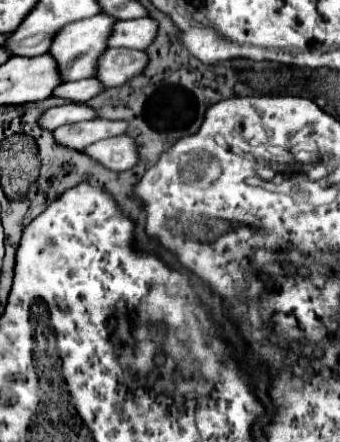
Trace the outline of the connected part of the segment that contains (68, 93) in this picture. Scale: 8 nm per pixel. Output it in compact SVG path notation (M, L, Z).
M94 77L90 79L82 79L82 81L68 81L68 83L62 83L58 85L58 89L54 89L54 97L62 97L66 101L88 101L92 99L94 95L98 95L102 91L102 83Z

